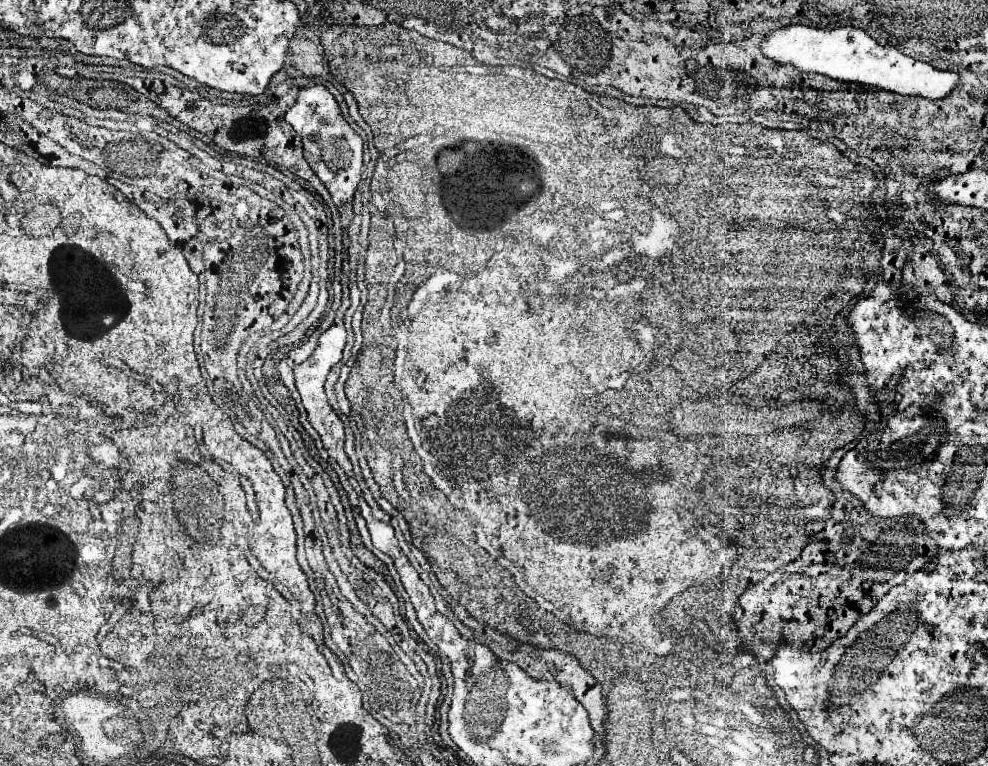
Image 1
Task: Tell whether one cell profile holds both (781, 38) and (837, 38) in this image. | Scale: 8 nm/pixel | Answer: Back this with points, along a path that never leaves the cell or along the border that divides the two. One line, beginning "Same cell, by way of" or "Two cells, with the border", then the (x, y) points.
Same cell, by way of (809, 46)

